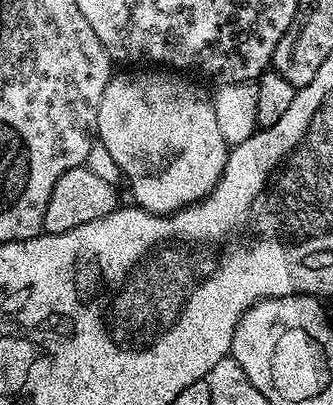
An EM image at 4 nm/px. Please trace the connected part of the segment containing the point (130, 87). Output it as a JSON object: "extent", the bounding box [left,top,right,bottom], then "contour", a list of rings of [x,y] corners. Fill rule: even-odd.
{"extent":[96,68,230,214],"contour":[[[168,68],[129,70],[132,70],[129,74],[113,73],[106,84],[106,92],[102,92],[96,121],[98,142],[105,146],[110,156],[114,156],[114,164],[118,164],[126,182],[128,178],[128,186],[136,197],[133,198],[135,205],[152,214],[172,214],[200,201],[216,187],[226,168],[230,147],[226,140],[222,140],[209,91],[204,91],[199,81]]]}

